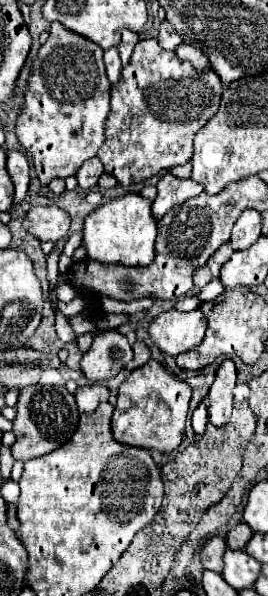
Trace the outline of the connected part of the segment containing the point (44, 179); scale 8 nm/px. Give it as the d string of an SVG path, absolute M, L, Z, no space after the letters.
M54 22L50 28L48 42L42 44L32 64L32 74L26 90L26 104L16 120L16 136L32 156L36 174L42 184L48 184L52 178L74 176L86 160L96 156L98 148L104 142L104 122L110 110L110 82L104 72L102 54L104 50L100 50L100 46L64 28L60 22Z

